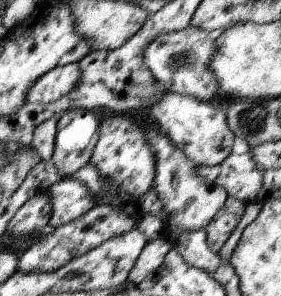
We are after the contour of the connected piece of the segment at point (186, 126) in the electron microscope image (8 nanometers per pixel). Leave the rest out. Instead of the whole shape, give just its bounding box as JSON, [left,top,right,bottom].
[146,92,235,167]

